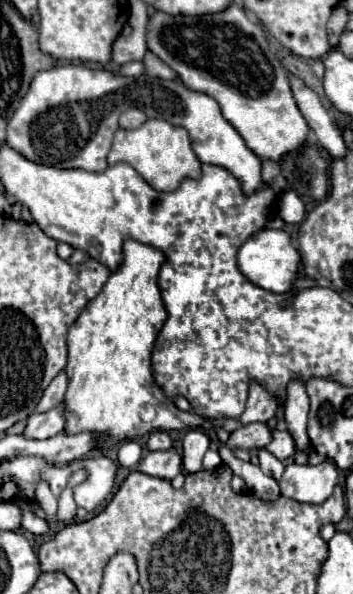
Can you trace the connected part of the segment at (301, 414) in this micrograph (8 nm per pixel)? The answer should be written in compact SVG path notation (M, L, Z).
M293 379L287 385L287 399L285 399L285 421L287 429L293 433L297 449L309 451L311 441L307 437L307 413L309 413L309 395L305 391L305 381Z

